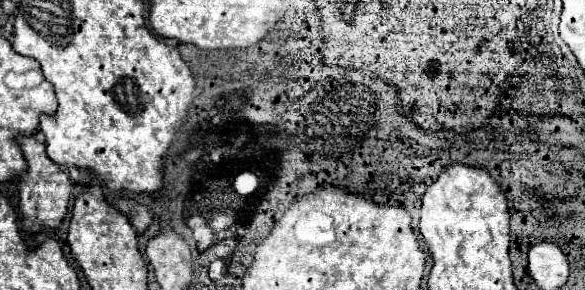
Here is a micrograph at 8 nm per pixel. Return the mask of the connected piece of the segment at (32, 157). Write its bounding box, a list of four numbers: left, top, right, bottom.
[17,136,71,234]

